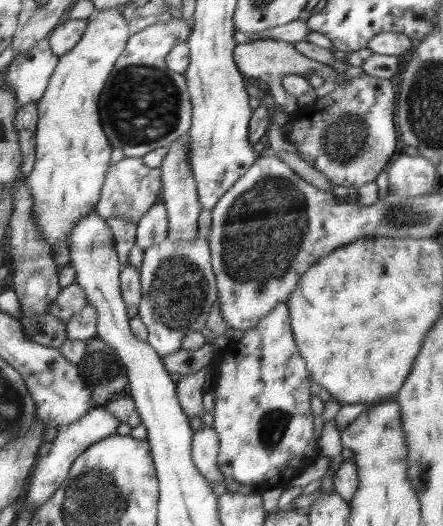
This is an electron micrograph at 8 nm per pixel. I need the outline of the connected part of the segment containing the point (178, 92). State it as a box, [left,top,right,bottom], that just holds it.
[97,16,193,158]

